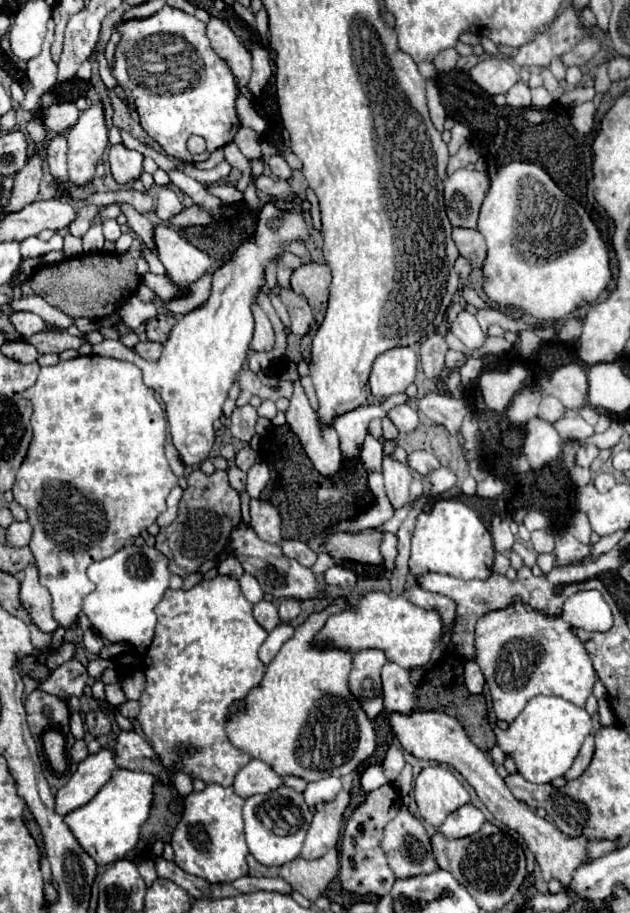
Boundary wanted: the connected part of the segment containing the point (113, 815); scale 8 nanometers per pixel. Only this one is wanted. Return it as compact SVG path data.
M117 770L95 796L85 806L69 812L63 816L63 822L69 826L77 842L83 846L83 850L99 864L113 864L121 858L125 858L139 840L139 828L149 816L151 808L151 786L155 784L155 778L145 772L131 772L131 770Z

